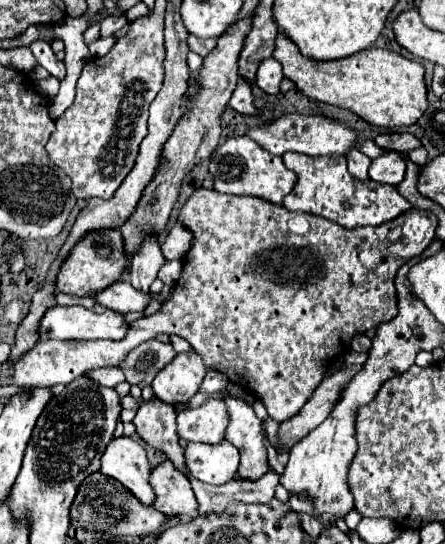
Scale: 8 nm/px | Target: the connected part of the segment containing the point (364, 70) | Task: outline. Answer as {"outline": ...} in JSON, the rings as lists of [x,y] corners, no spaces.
{"outline":[[[279,32],[275,40],[273,58],[281,62],[285,78],[289,78],[305,96],[333,106],[349,108],[363,120],[377,126],[411,126],[421,118],[427,108],[427,88],[423,80],[425,68],[387,48],[367,48],[347,58],[319,62],[301,56],[297,44],[289,36]]]}

